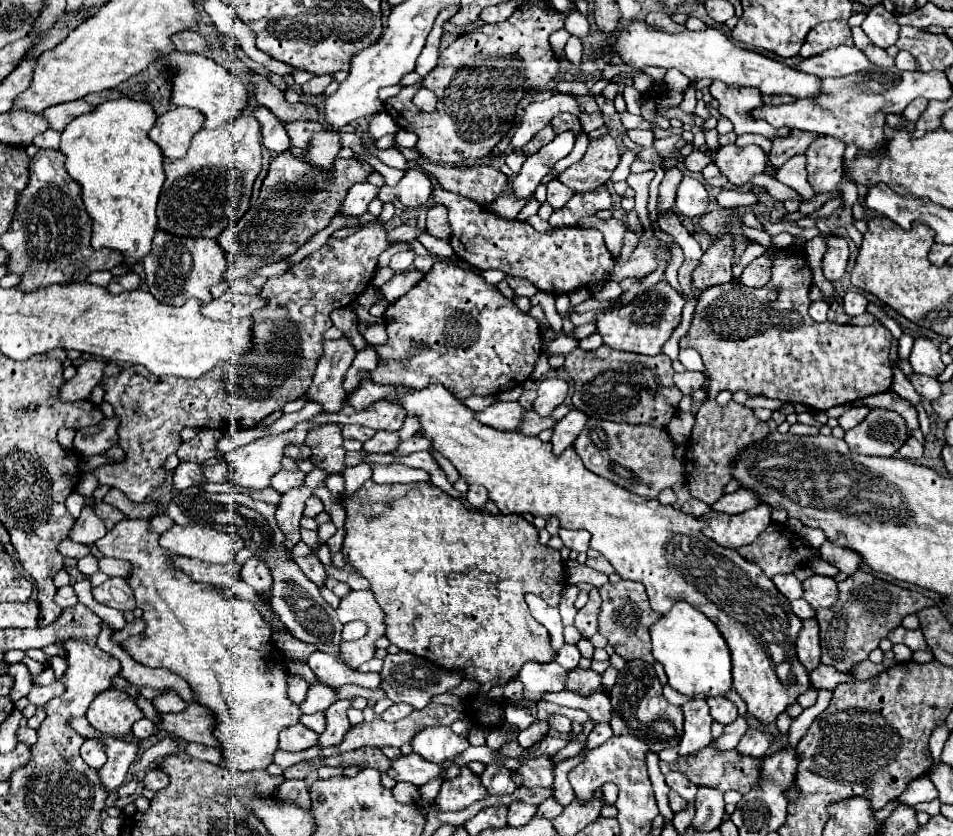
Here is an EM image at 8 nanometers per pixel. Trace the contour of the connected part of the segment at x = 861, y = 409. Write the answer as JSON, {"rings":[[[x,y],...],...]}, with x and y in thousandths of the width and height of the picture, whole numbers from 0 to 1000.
{"rings":[[[900,482],[900,484],[896,484],[894,489],[890,489],[890,492],[879,501],[879,506],[881,506],[884,513],[894,513],[894,511],[898,511],[911,494],[913,494],[913,489]]]}

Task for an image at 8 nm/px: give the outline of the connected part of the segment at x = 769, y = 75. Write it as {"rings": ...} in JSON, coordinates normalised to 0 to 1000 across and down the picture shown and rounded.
{"rings":[[[663,25],[659,28],[642,56],[646,66],[653,68],[655,75],[665,78],[667,83],[688,78],[697,83],[714,83],[720,92],[726,97],[730,94],[751,94],[764,102],[781,102],[781,104],[793,104],[797,106],[800,114],[829,114],[833,118],[844,118],[844,116],[856,116],[860,114],[863,106],[863,94],[852,92],[848,87],[839,87],[833,80],[827,80],[810,68],[804,68],[795,61],[779,59],[768,51],[760,39],[753,35],[741,35],[741,37],[716,37],[716,39],[697,39],[697,37],[686,37],[678,28]]]}

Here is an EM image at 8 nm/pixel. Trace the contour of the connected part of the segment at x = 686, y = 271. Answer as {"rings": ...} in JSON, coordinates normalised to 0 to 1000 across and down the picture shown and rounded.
{"rings":[[[720,310],[720,312],[716,315],[716,319],[711,322],[711,336],[714,336],[714,341],[716,341],[716,346],[718,346],[718,353],[720,353],[720,355],[724,353],[724,336],[726,336],[726,331],[724,331],[724,329],[728,327],[730,317],[732,317],[732,312]]]}

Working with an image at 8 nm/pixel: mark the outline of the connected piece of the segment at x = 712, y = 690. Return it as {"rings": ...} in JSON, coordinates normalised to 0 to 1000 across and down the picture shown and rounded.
{"rings":[[[709,721],[703,733],[682,750],[684,783],[697,795],[705,824],[722,834],[758,834],[768,824],[768,786],[751,748],[726,724]]]}

